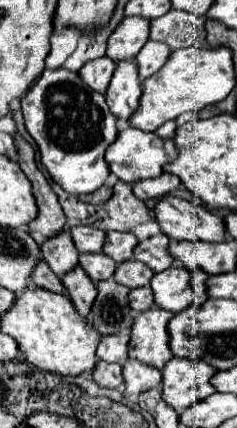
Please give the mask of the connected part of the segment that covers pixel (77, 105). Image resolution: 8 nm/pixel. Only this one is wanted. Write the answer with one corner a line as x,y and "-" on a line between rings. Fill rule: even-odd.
64,67
44,69
22,99
22,111
26,129
38,145
42,165
64,191
70,195
84,195
106,183
110,169
104,153
116,141
118,129
104,95
86,87
78,73

